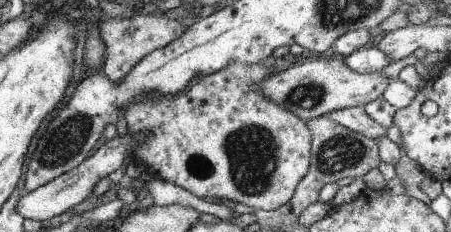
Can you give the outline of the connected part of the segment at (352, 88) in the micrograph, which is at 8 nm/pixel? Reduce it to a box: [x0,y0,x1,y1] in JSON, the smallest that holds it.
[259,58,390,122]

